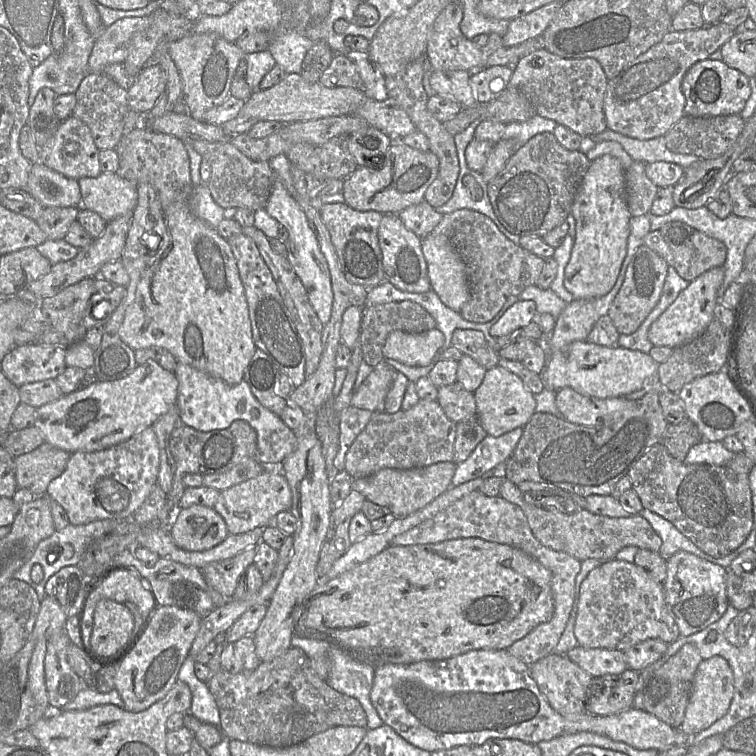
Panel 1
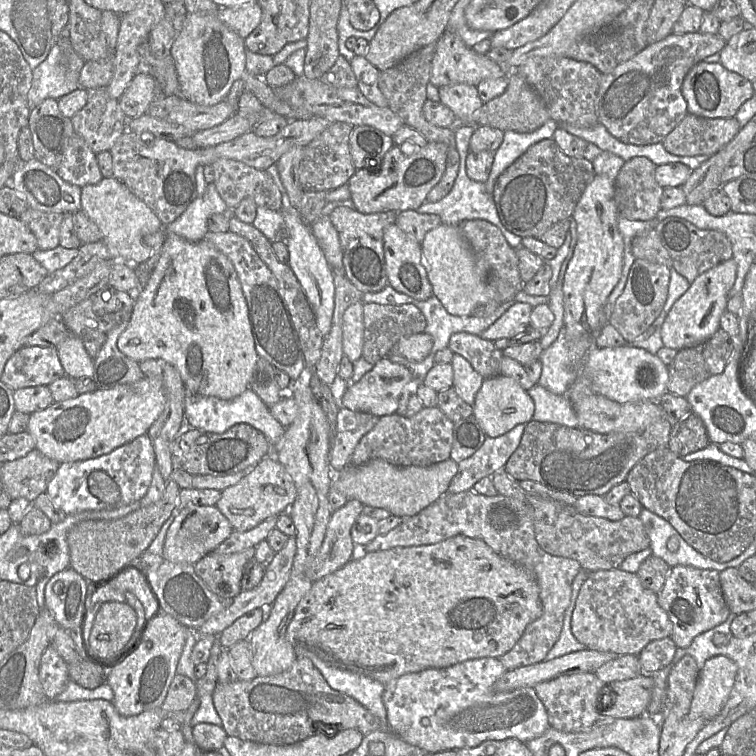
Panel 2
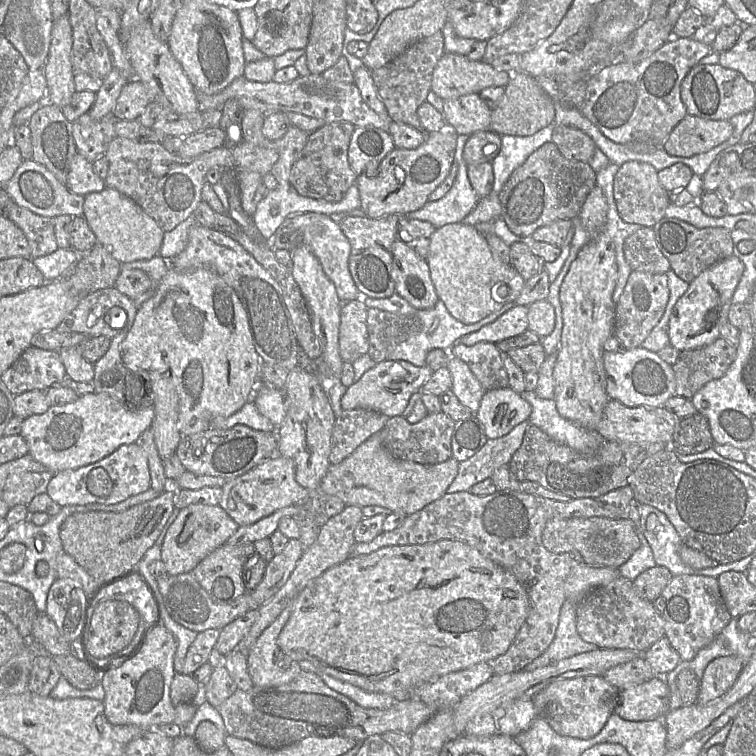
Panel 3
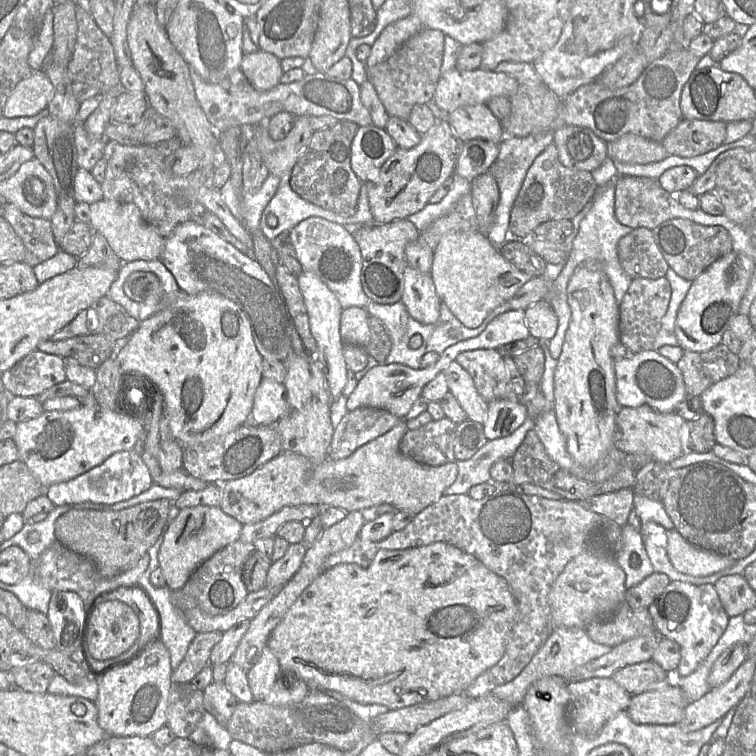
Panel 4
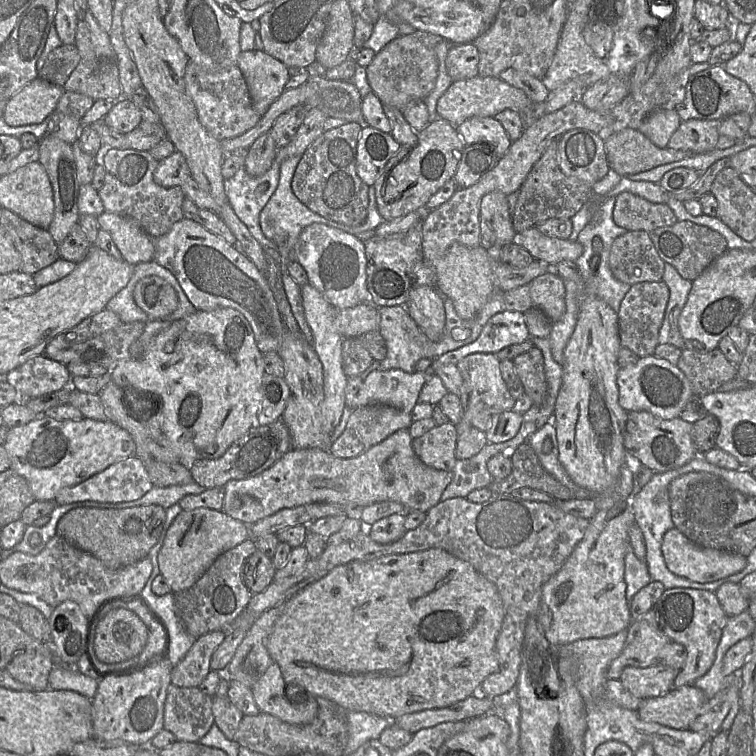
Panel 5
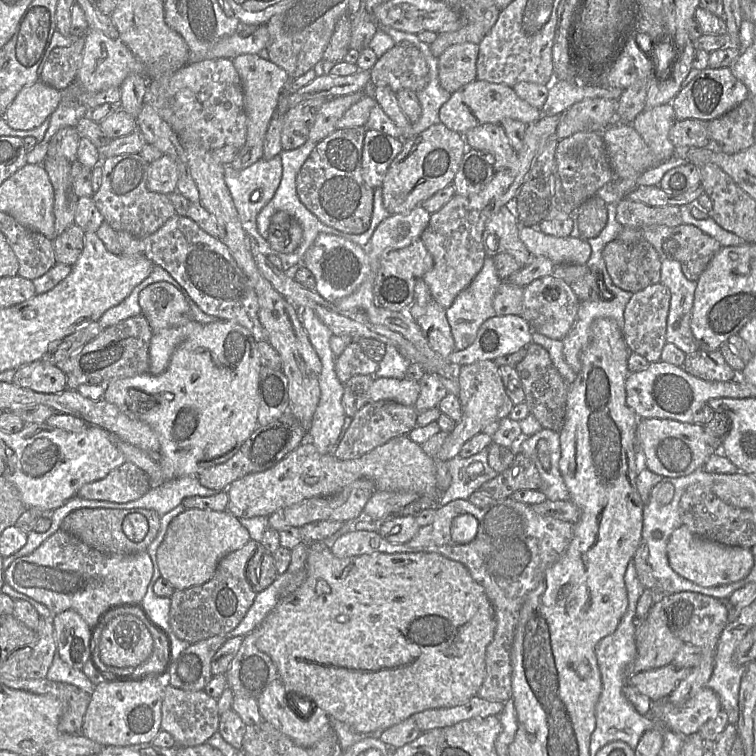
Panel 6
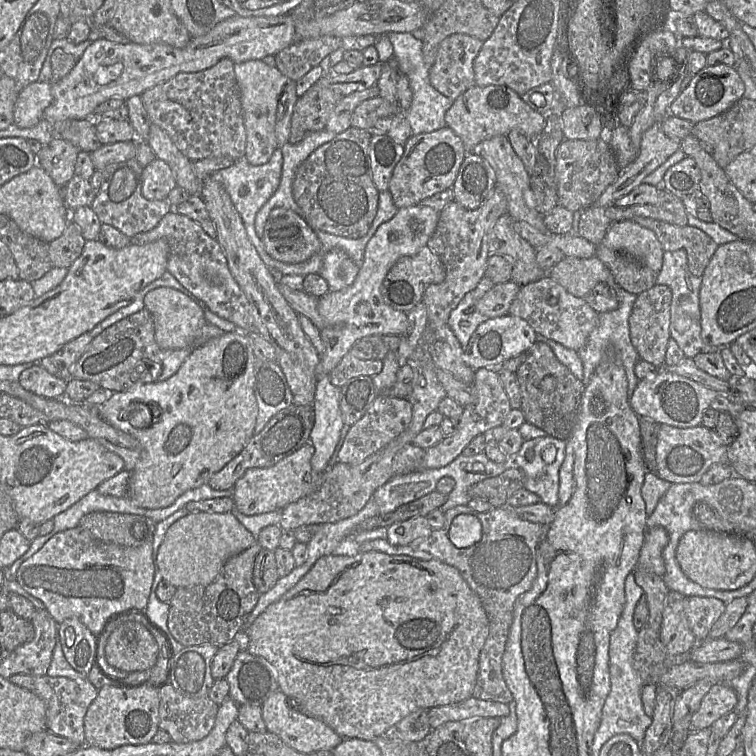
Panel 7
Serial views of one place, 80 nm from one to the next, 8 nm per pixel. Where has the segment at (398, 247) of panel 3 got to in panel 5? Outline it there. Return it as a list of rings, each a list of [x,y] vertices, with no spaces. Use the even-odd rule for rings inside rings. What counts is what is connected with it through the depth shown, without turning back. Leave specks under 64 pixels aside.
[[[412,286],[405,308],[420,330],[433,342],[439,341],[445,328],[444,296],[434,286]]]

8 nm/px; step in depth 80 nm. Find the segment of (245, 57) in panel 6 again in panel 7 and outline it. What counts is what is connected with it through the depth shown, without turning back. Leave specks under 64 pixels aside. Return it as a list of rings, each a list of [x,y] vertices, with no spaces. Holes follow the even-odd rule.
[[[262,60],[234,63],[234,73],[240,91],[240,101],[246,131],[246,146],[243,158],[253,166],[263,165],[270,160],[272,154],[278,148],[275,135],[276,110],[279,96],[289,79],[276,67],[270,67]]]

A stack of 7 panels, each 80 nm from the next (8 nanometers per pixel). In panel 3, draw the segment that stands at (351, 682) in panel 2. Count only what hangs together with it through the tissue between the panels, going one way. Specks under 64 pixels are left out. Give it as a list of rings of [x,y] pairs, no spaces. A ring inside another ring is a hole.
[[[320,674],[325,684],[334,691],[350,698],[365,708],[388,709],[396,700],[386,693],[363,690],[351,683],[336,679],[328,674]]]

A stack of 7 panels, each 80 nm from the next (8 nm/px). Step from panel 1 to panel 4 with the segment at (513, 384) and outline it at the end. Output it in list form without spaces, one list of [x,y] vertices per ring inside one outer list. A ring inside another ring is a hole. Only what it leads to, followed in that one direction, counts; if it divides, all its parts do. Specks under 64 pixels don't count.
[[[495,400],[488,403],[487,417],[483,423],[487,440],[512,434],[528,417],[526,405],[519,400]]]

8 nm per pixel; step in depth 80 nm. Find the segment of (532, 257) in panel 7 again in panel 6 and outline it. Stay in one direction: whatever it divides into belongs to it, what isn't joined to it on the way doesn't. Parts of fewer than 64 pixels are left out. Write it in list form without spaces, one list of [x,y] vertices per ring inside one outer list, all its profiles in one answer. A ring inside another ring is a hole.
[[[506,205],[492,215],[485,224],[482,243],[487,256],[509,253],[521,265],[526,265],[533,257],[519,237],[519,222],[514,212]]]

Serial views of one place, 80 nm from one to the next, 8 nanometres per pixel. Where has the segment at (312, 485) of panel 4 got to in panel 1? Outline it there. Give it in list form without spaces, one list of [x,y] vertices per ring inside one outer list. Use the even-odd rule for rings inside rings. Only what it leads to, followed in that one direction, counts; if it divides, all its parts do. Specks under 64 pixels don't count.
[[[443,461],[411,469],[383,468],[370,476],[353,479],[351,489],[362,493],[366,500],[387,507],[396,518],[403,518],[451,487],[456,465],[454,461]],[[266,467],[259,475],[220,491],[214,509],[224,519],[229,534],[242,534],[273,524],[281,511],[290,510],[292,495],[286,477],[278,467]]]

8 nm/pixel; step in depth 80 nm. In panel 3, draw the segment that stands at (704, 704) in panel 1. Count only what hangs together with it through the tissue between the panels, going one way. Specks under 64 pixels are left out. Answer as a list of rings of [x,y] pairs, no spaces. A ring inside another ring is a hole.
[[[721,656],[712,660],[700,680],[697,702],[706,704],[724,695],[735,683],[744,667],[737,656]]]

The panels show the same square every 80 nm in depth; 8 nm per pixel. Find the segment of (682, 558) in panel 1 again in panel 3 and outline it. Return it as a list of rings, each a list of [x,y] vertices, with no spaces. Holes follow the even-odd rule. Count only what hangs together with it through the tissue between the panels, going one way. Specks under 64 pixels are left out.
[[[673,576],[652,603],[664,622],[665,636],[683,661],[691,661],[699,650],[712,643],[732,618],[722,599],[718,579],[712,576]]]

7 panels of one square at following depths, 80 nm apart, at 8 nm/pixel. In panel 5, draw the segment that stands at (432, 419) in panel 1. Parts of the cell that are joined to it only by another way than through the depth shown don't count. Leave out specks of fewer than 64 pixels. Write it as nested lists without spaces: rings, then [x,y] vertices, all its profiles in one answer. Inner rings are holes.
[[[448,422],[436,425],[420,437],[412,439],[412,448],[427,466],[453,472],[456,441],[456,426]]]

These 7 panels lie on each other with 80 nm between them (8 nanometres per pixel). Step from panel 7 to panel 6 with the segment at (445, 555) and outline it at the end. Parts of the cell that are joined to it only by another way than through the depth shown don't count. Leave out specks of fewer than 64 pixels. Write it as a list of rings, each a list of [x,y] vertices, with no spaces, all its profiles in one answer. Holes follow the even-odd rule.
[[[511,497],[493,500],[484,507],[477,507],[468,500],[456,499],[444,506],[438,506],[435,509],[433,522],[420,527],[417,534],[408,542],[390,543],[375,531],[355,530],[339,537],[330,550],[338,558],[372,553],[435,552],[462,563],[472,578],[484,588],[495,617],[494,636],[485,653],[486,674],[476,696],[490,701],[505,702],[512,696],[511,649],[522,604],[528,593],[536,589],[543,580],[546,570],[563,556],[573,538],[574,527],[575,523],[541,516],[530,505],[516,501]],[[466,513],[473,515],[478,520],[477,534],[471,542],[459,544],[451,537],[451,524],[455,517]]]

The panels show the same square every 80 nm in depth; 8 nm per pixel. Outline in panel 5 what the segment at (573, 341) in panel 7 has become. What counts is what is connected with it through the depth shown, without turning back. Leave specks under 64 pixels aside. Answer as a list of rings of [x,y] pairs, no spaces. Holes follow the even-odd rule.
[[[546,272],[533,279],[529,285],[533,307],[542,311],[552,323],[560,320],[566,309],[566,289],[558,273]]]

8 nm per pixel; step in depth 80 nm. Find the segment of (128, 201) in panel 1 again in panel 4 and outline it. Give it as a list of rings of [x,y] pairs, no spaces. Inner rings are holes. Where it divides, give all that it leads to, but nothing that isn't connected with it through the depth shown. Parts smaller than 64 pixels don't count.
[[[102,199],[90,205],[90,226],[95,233],[103,235],[114,252],[123,262],[135,260],[156,260],[161,258],[166,238],[149,224],[133,203],[121,203],[115,200]]]

